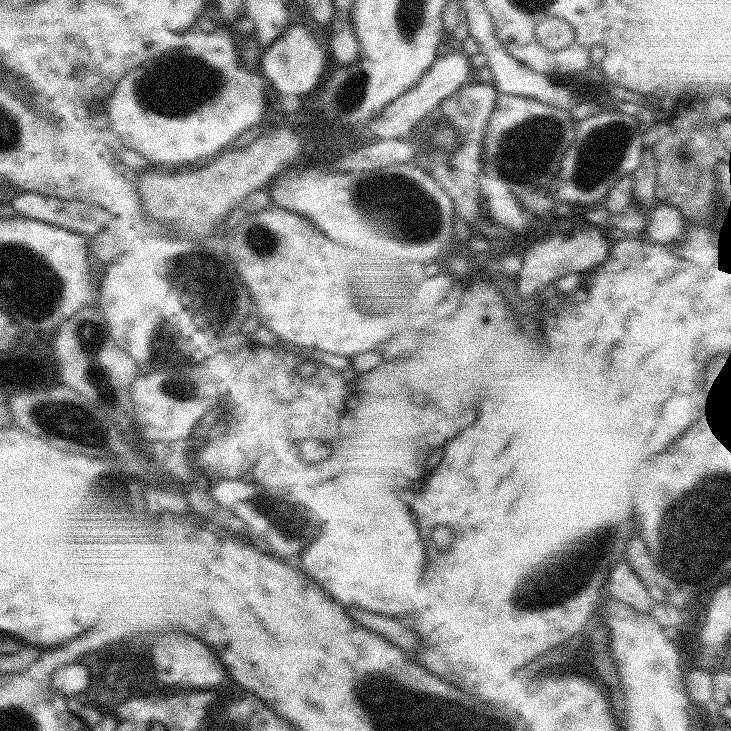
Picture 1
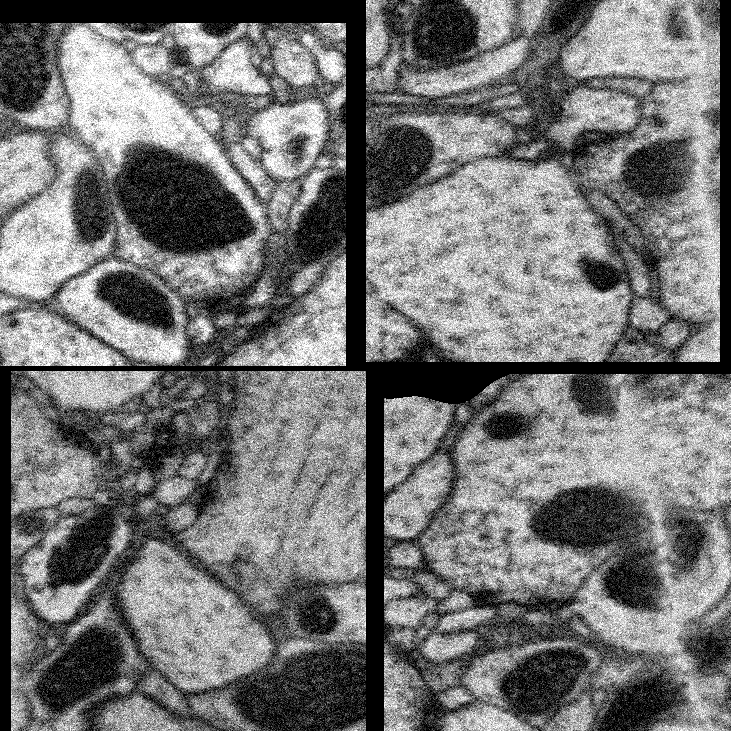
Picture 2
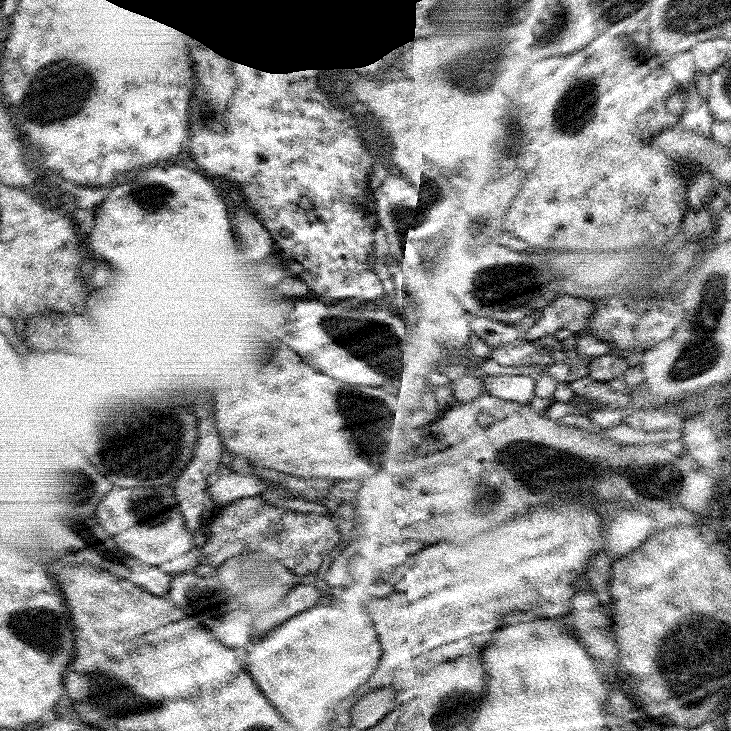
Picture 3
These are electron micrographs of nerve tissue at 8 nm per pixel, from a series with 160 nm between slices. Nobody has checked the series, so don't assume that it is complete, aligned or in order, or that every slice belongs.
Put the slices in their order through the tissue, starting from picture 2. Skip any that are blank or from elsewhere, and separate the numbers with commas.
2, 1, 3

